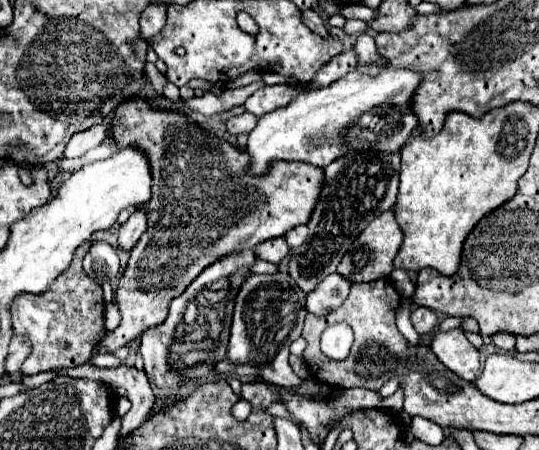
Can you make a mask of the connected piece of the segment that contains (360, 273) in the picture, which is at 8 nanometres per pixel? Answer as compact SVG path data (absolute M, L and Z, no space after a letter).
M384 211L380 213L352 243L350 251L344 255L344 259L338 265L338 273L344 277L350 277L350 281L360 283L360 281L374 281L378 277L388 277L392 271L392 259L396 257L400 245L404 241L404 233L400 225L396 223L394 211Z

